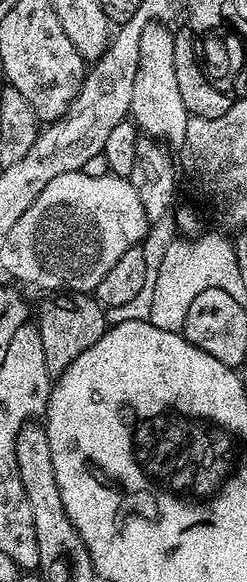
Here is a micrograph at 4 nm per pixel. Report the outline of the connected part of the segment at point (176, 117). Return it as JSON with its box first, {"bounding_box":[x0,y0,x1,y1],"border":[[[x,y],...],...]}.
{"bounding_box":[130,23,189,147],"border":[[[153,23],[142,31],[142,39],[138,39],[138,75],[134,75],[134,99],[130,114],[145,138],[155,139],[168,147],[183,146],[189,118],[182,103],[182,94],[178,92],[178,78],[174,76],[175,42],[173,30],[167,24]]]}

